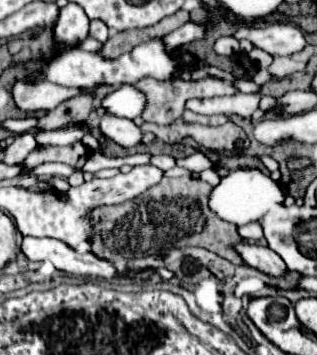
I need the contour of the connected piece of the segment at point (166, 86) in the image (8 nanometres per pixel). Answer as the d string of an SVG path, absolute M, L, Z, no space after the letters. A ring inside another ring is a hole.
M141 79L135 83L135 89L139 89L147 101L145 101L145 109L141 113L143 121L153 121L157 125L171 125L177 119L181 119L181 113L185 111L185 103L193 97L217 97L217 95L235 95L237 89L225 81L219 79L199 79L199 81L181 81L181 79L165 79L165 81L157 81L157 79Z

